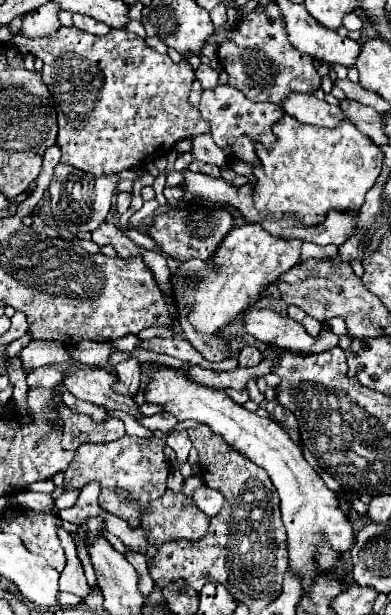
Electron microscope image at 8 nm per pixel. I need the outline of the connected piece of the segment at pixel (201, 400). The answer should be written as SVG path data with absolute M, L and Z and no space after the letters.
M159 365L149 375L149 383L145 385L145 401L153 405L161 405L163 411L167 411L179 421L195 419L207 425L213 433L223 437L229 447L247 455L253 463L257 463L269 473L281 497L281 517L287 529L289 569L303 577L303 589L307 589L319 577L327 577L325 573L317 571L317 565L313 561L319 543L327 541L335 549L341 549L341 553L349 551L353 543L353 527L349 519L339 511L337 495L323 483L319 473L305 461L301 449L291 441L291 437L279 423L247 411L245 407L237 405L227 393L195 383L187 375L167 365Z

